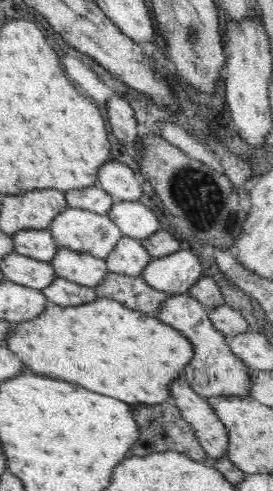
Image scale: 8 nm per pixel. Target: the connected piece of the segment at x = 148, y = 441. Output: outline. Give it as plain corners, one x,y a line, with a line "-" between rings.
164,401
157,405
136,403
136,412
134,412
134,408
132,411
135,422
142,430
138,442
130,448
132,456
146,456
146,454
175,451
194,460
203,457
201,444
196,439
194,427
183,420
179,408
174,402

